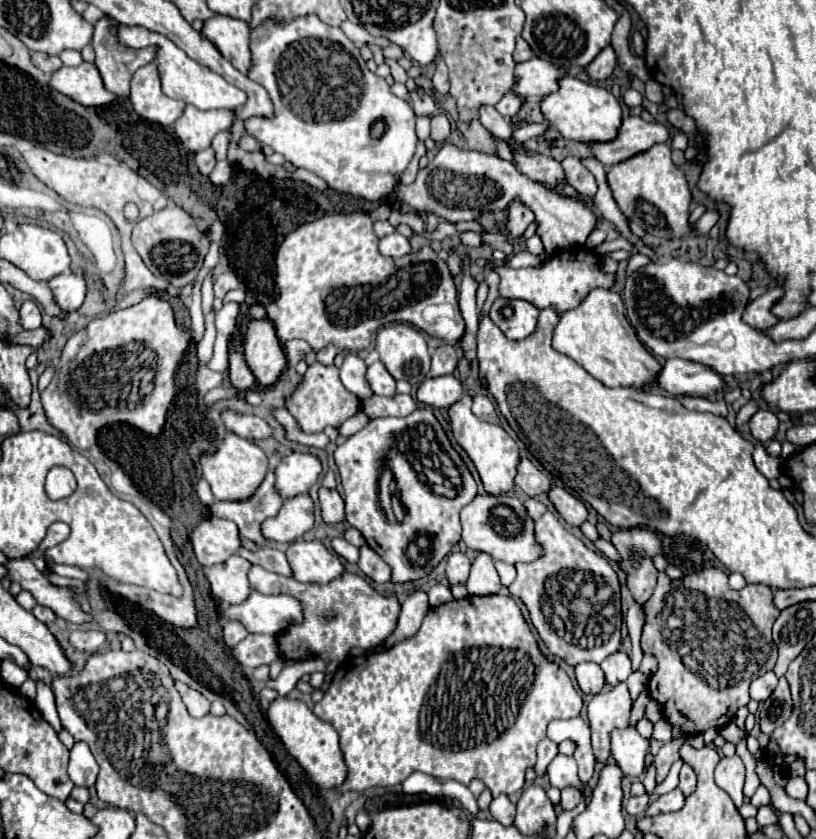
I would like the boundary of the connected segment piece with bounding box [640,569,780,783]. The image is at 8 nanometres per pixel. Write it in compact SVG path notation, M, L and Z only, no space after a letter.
M704 569L684 579L672 581L664 573L658 577L658 585L652 597L644 605L644 629L642 629L642 651L658 659L660 671L648 681L648 693L664 707L664 719L672 725L672 741L666 743L654 757L656 783L662 783L676 759L680 759L680 747L690 735L704 733L710 727L722 729L728 725L736 711L748 705L750 683L766 671L774 669L778 649L772 641L772 625L780 615L774 605L770 587L746 585L742 591L730 591L728 575L720 569Z

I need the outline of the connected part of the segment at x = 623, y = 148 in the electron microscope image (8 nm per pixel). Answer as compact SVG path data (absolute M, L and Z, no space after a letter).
M626 117L622 121L622 131L618 133L618 139L614 139L614 143L592 143L592 153L600 163L612 167L638 153L648 151L658 143L668 141L670 131L666 125L658 121L646 123L642 117Z

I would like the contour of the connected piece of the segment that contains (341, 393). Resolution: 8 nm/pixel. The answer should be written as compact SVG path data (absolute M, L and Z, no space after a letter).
M320 363L310 365L300 387L294 389L294 393L288 397L288 411L294 415L294 419L298 421L304 433L320 433L324 431L326 425L340 427L348 417L356 415L358 409L360 409L358 397L344 389L338 377L338 369L334 365L330 367L320 365Z

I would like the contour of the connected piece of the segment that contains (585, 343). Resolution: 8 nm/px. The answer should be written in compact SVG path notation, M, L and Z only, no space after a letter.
M594 289L576 309L562 313L560 323L554 329L552 347L572 357L592 377L608 387L632 387L638 391L646 391L648 387L658 385L662 365L638 341L634 327L626 319L620 295L610 289Z

